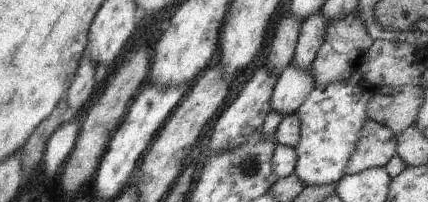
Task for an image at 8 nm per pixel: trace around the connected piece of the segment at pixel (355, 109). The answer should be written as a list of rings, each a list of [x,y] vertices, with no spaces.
[[[356,71],[348,80],[315,87],[296,110],[300,119],[300,134],[295,146],[297,161],[294,176],[306,186],[330,186],[344,175],[344,168],[356,150],[356,140],[366,124],[366,108],[375,92],[375,84]]]

